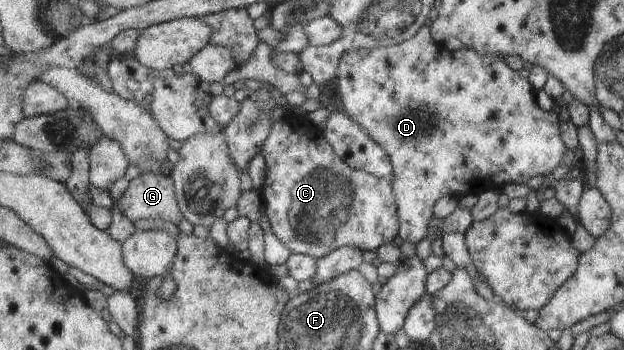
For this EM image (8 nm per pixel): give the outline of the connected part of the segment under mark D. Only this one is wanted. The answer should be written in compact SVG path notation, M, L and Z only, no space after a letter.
M424 25L423 28L420 29L419 32L416 33L411 39L405 40L401 43L392 45L392 46L379 46L376 48L371 49L363 49L357 48L348 51L341 60L340 63L340 75L339 75L339 92L340 96L342 97L342 101L345 107L346 112L349 116L351 116L355 122L357 122L384 150L385 153L389 156L390 162L392 163L393 168L393 181L391 182L392 188L394 189L394 193L396 196L397 205L399 205L399 220L400 220L400 229L399 229L399 236L403 241L411 241L411 243L419 243L421 239L425 239L428 235L428 223L433 218L434 213L433 206L434 203L441 199L444 195L449 194L453 197L462 197L468 196L471 194L476 194L477 196L484 191L494 189L494 190L502 190L507 183L523 183L526 182L531 177L537 177L537 175L541 175L541 177L546 178L555 167L559 167L562 165L562 161L564 160L564 155L566 154L566 147L563 143L563 140L560 136L560 123L561 123L561 116L556 114L552 109L551 110L544 110L536 100L536 92L534 87L529 83L527 78L521 78L519 76L519 72L515 71L514 69L510 69L508 63L504 60L505 57L503 56L490 56L490 55L481 55L478 54L476 51L473 51L471 48L461 48L457 51L449 51L444 47L444 44L438 44L434 42L432 38L430 27Z

